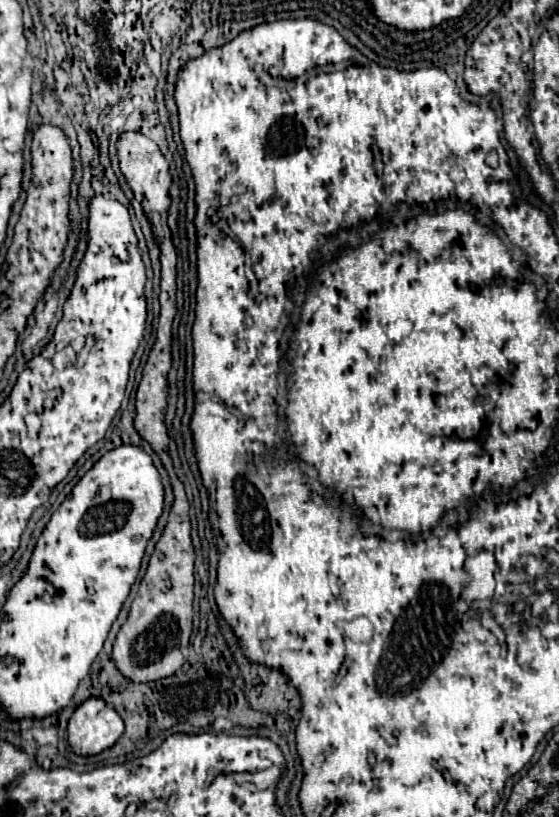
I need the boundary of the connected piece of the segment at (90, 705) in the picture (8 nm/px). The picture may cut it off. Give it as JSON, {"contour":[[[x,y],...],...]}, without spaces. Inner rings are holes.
{"contour":[[[90,698],[78,706],[68,722],[68,744],[78,756],[94,756],[114,746],[124,734],[124,722],[100,698]]]}

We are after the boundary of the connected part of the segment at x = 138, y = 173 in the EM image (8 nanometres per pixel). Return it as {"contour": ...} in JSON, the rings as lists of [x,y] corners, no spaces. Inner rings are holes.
{"contour":[[[124,132],[120,134],[116,142],[116,150],[118,150],[118,160],[120,160],[120,170],[126,182],[130,184],[134,198],[140,200],[142,210],[144,212],[168,212],[168,206],[170,206],[168,190],[172,184],[172,176],[168,172],[168,162],[164,160],[156,142],[152,142],[148,136],[140,132]]]}

